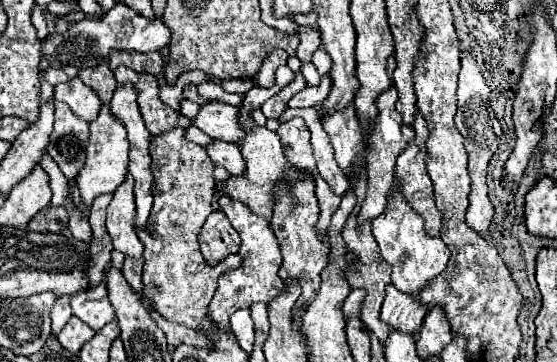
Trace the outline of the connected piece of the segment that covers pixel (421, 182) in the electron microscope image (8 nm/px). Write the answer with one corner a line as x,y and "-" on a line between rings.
421,111
415,113
413,129
415,129
415,139
409,141
409,145
407,145
407,147
401,151
401,155
397,157
395,175
397,175
397,179
401,181
401,191
403,191
403,195
407,197
407,201
411,203
411,207
425,219
425,229
427,229
427,233
429,233
429,235
439,235
439,233
441,233
443,215
441,215
441,211
435,207
433,185
431,185
431,179
429,179
429,175
427,175
427,169
425,169
425,159
427,159
425,141
427,141
427,137
429,137
429,131
427,131
427,123
425,123

